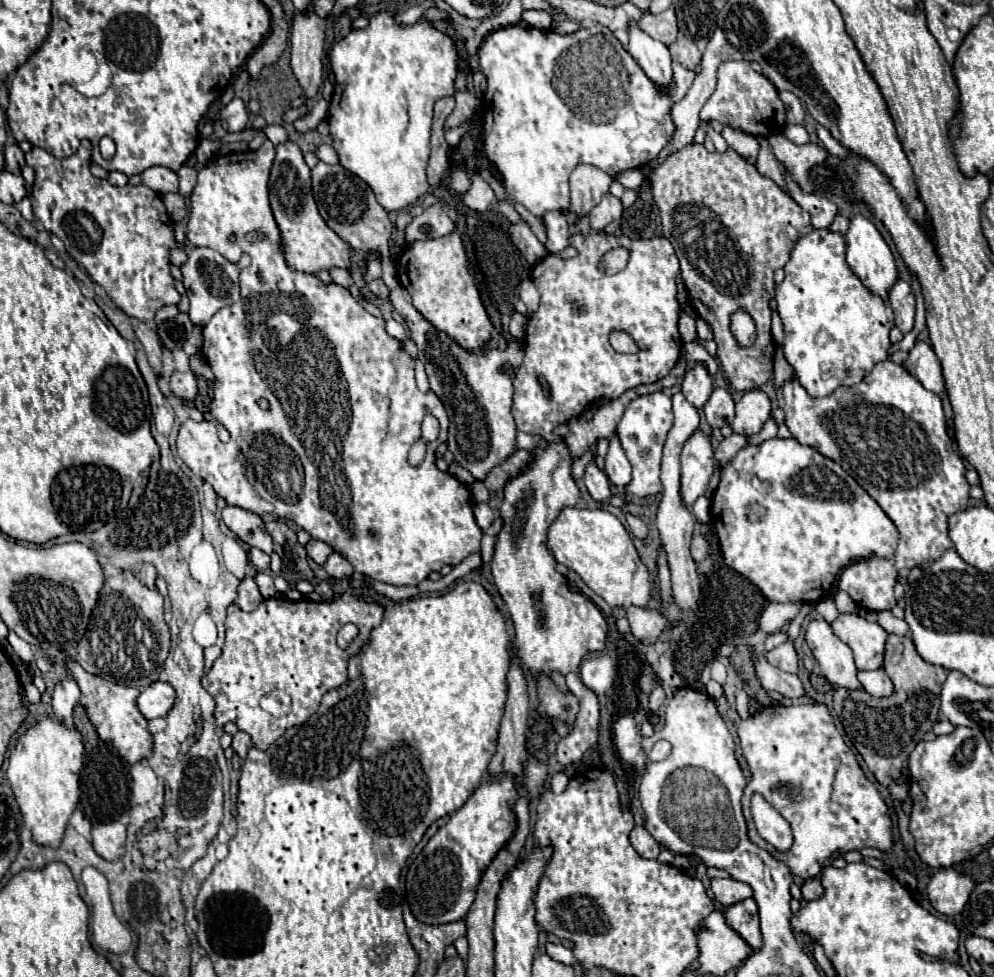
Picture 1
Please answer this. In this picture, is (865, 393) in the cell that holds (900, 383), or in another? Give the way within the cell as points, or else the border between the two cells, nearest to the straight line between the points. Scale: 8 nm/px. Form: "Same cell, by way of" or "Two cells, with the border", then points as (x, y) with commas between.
Same cell, by way of (883, 392)

